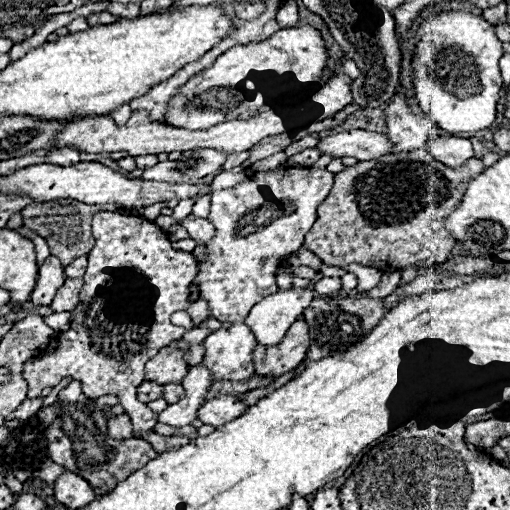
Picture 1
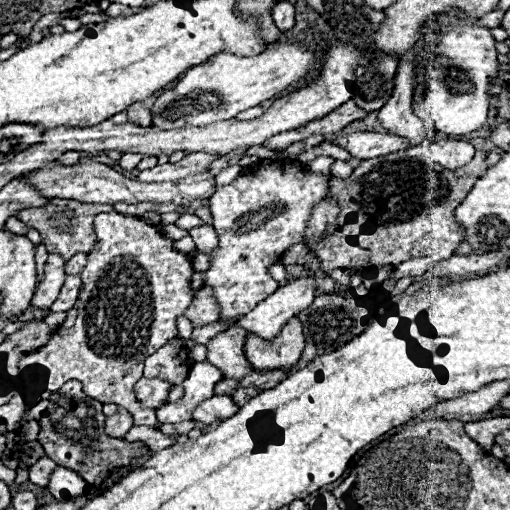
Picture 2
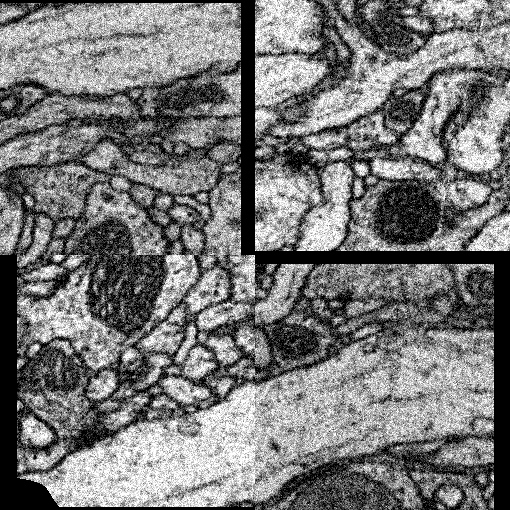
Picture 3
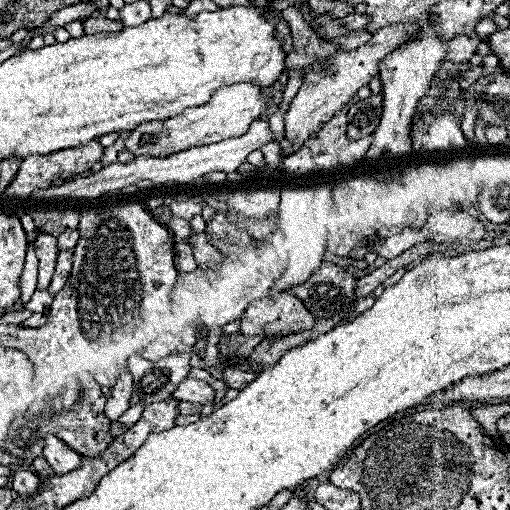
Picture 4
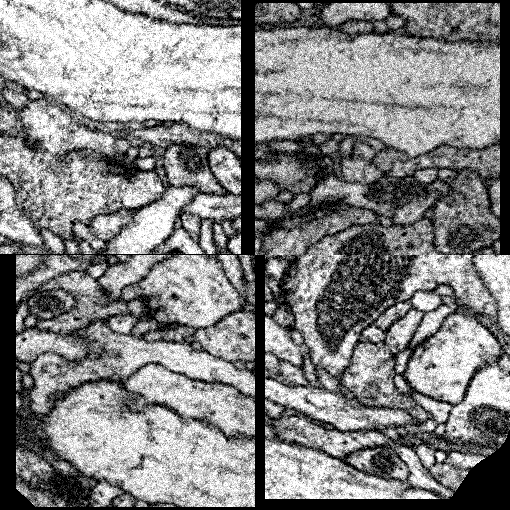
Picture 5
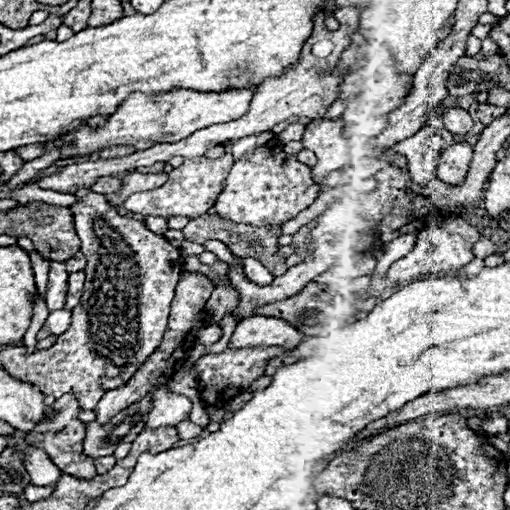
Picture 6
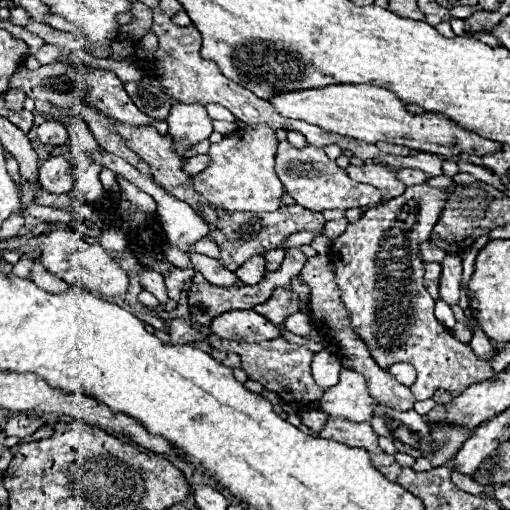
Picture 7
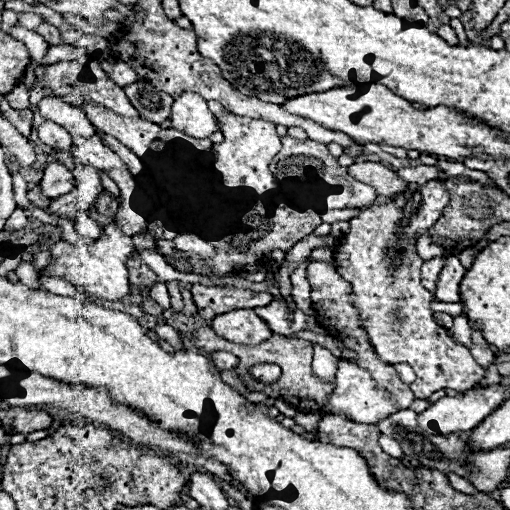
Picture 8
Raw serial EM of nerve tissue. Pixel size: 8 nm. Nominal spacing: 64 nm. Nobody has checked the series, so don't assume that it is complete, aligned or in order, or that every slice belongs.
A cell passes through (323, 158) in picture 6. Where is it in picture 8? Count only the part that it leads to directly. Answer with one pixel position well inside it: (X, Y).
(188, 113)

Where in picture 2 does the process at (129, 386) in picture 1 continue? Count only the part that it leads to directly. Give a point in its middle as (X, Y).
(136, 284)

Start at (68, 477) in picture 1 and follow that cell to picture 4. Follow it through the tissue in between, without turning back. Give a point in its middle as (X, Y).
(63, 460)

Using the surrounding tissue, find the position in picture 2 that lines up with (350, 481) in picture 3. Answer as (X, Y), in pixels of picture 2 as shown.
(407, 445)

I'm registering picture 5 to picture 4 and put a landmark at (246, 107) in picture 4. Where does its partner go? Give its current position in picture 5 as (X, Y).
(132, 382)

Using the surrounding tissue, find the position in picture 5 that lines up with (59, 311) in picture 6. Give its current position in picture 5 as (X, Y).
(414, 308)

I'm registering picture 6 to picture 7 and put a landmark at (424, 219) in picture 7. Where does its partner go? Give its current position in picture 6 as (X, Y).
(84, 227)

